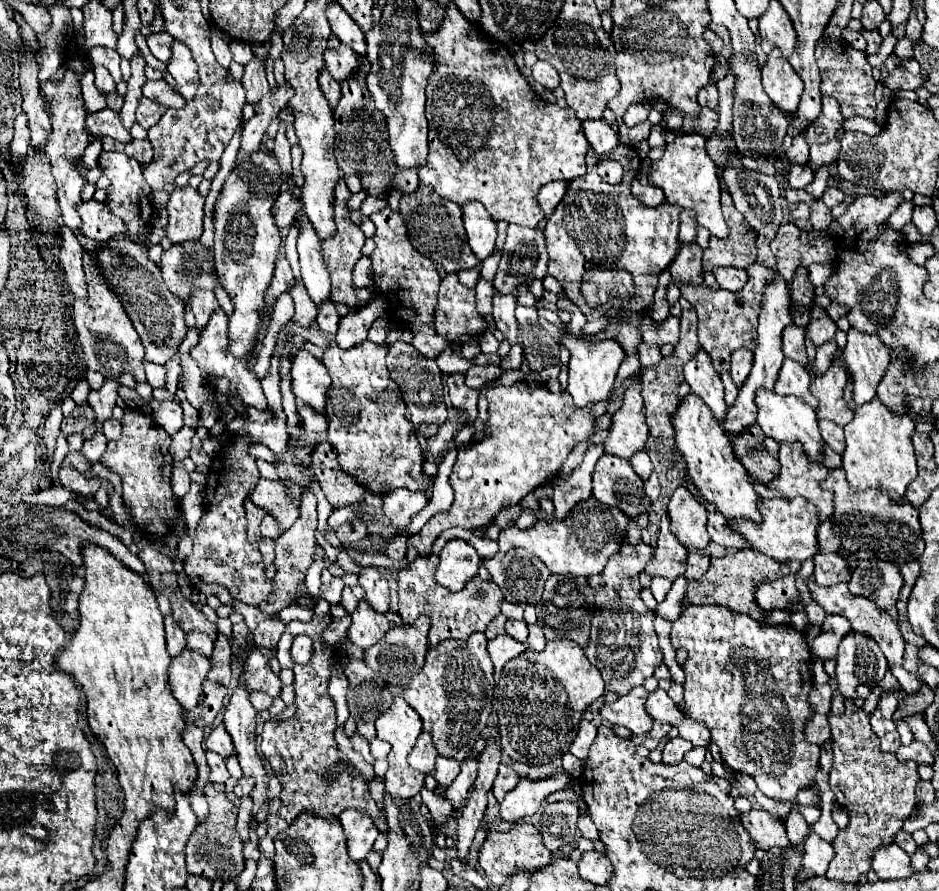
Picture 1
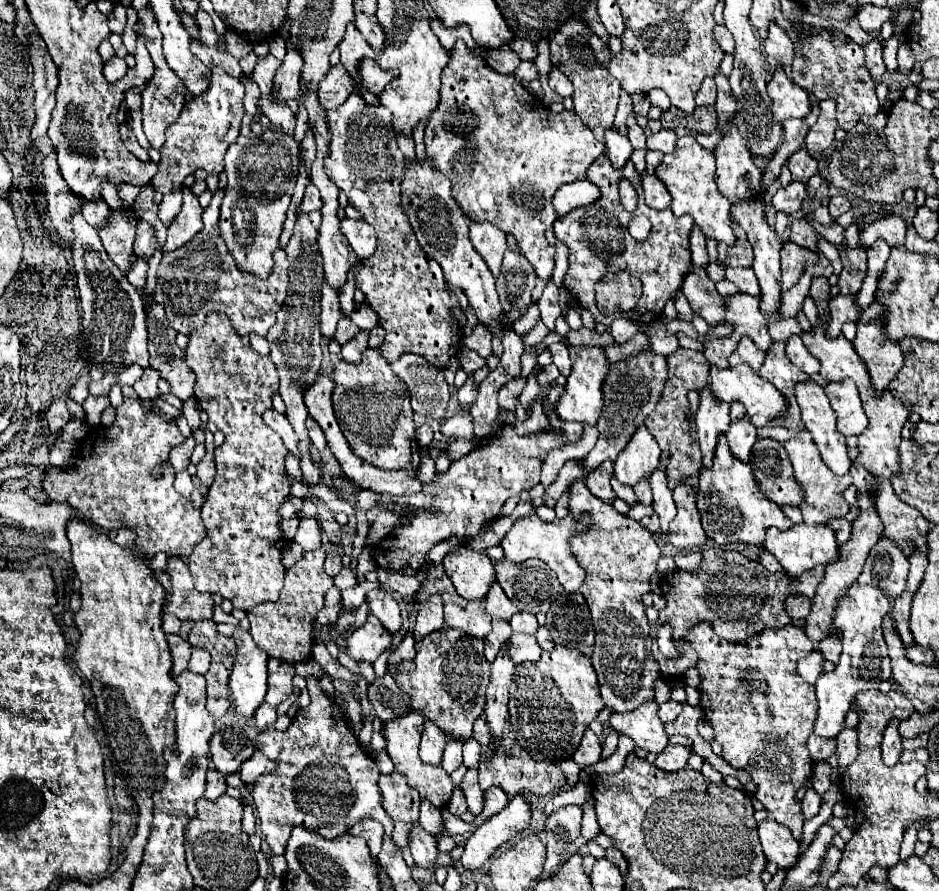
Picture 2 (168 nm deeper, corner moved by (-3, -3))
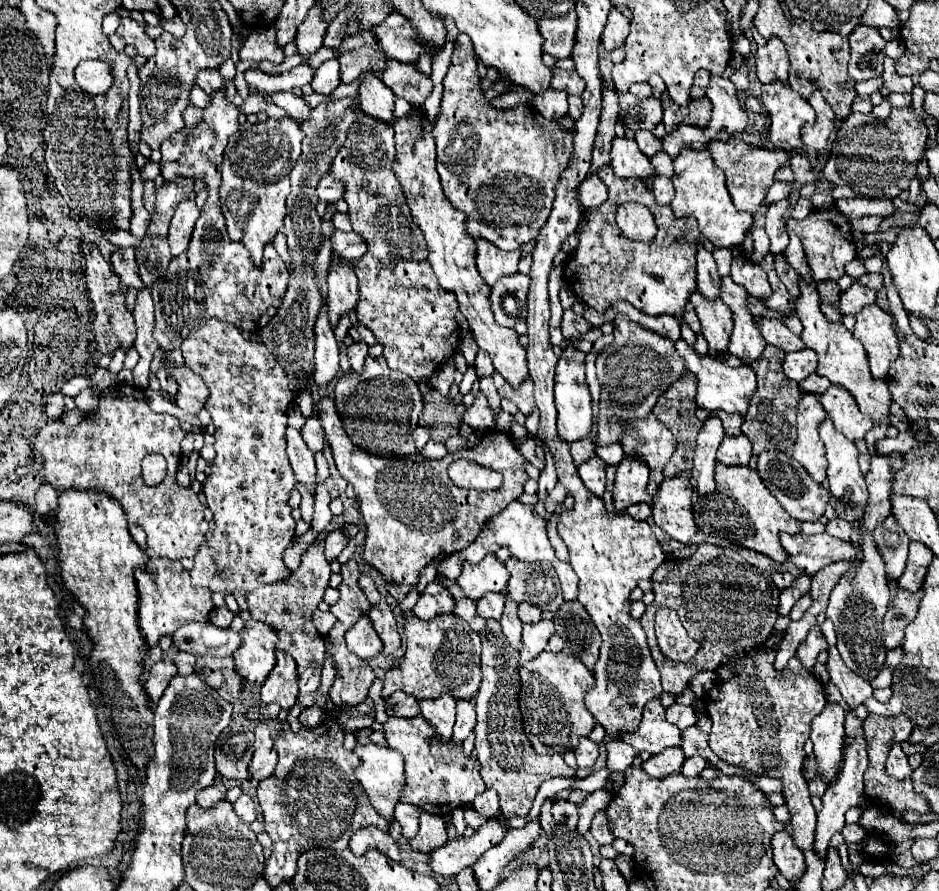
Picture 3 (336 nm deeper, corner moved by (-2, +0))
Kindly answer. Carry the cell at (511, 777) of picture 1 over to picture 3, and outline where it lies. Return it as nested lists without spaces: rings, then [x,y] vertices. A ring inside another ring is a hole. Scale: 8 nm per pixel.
[[[486,790],[484,794],[480,794],[476,798],[476,810],[482,818],[490,818],[496,816],[500,812],[500,804],[498,804],[498,794],[494,790]]]

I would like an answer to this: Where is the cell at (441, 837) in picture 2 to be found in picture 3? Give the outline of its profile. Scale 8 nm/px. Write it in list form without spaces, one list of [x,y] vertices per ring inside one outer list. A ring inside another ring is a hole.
[[[422,812],[420,830],[418,830],[416,838],[410,842],[412,848],[418,852],[432,852],[434,848],[438,848],[446,842],[448,842],[448,834],[446,834],[444,818]]]

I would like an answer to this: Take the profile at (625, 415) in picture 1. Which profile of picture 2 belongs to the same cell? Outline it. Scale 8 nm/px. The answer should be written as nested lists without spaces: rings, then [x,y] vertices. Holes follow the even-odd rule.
[[[639,427],[631,443],[627,443],[625,451],[615,461],[615,477],[623,485],[633,487],[655,471],[655,467],[659,465],[659,457],[661,449],[655,443],[653,435],[645,427]]]

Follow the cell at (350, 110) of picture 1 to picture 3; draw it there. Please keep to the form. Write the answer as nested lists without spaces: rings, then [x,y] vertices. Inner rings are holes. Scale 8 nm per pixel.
[[[360,110],[342,152],[338,152],[330,166],[330,174],[344,184],[352,228],[368,244],[368,252],[354,262],[360,292],[358,322],[370,328],[378,342],[384,344],[388,366],[418,382],[430,378],[456,352],[460,342],[460,326],[456,322],[458,302],[430,272],[424,236],[412,222],[404,192],[392,172],[394,154],[392,124],[382,124],[382,120],[374,120],[374,116],[366,116]]]

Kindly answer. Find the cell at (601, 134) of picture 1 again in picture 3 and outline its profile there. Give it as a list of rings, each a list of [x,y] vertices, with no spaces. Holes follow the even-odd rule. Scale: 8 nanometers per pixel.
[[[614,136],[612,140],[612,160],[610,160],[614,174],[620,178],[652,178],[656,172],[650,166],[650,160],[638,150],[634,140],[624,136]]]

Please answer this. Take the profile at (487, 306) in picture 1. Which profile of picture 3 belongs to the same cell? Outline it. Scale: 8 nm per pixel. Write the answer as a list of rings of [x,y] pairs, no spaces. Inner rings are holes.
[[[478,350],[478,354],[476,354],[476,370],[478,370],[478,376],[492,376],[492,372],[494,372],[490,356],[486,356],[486,352],[482,352],[482,350]]]

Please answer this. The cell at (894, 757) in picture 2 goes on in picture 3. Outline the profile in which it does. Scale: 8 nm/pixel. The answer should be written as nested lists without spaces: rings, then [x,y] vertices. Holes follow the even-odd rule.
[[[894,744],[890,748],[890,754],[888,754],[888,760],[886,760],[886,774],[894,776],[894,778],[908,778],[912,774],[912,768],[908,764],[908,756],[904,754],[902,746],[900,744]]]

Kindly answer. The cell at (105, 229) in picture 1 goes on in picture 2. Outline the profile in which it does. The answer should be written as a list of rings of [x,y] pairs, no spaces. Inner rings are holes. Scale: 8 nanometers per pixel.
[[[115,211],[111,225],[99,231],[102,245],[109,259],[123,273],[129,273],[129,269],[133,267],[133,239],[136,235],[136,225],[137,219],[133,215],[131,219],[127,219],[119,211]]]

